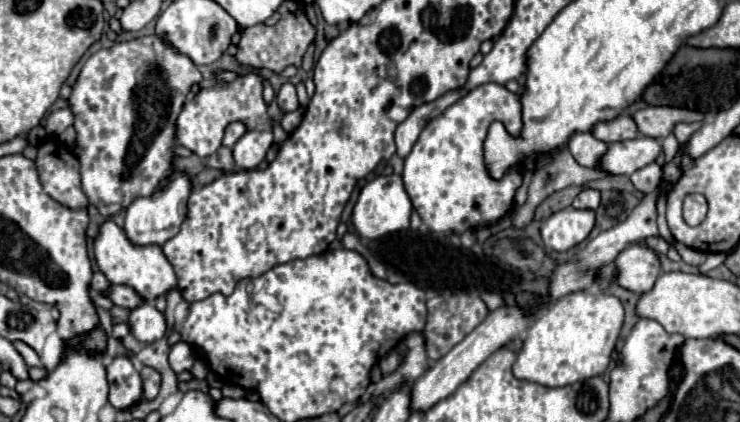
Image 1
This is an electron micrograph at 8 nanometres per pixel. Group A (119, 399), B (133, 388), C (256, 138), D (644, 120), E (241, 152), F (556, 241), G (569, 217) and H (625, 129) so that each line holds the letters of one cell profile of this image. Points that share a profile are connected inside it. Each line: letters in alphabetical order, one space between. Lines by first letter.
A B
C E
D
F G
H

